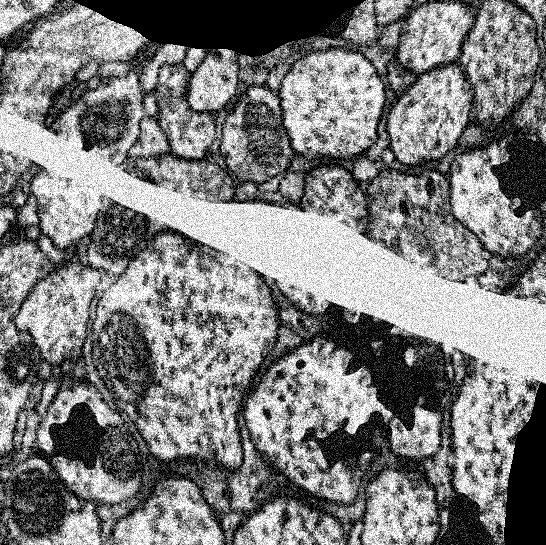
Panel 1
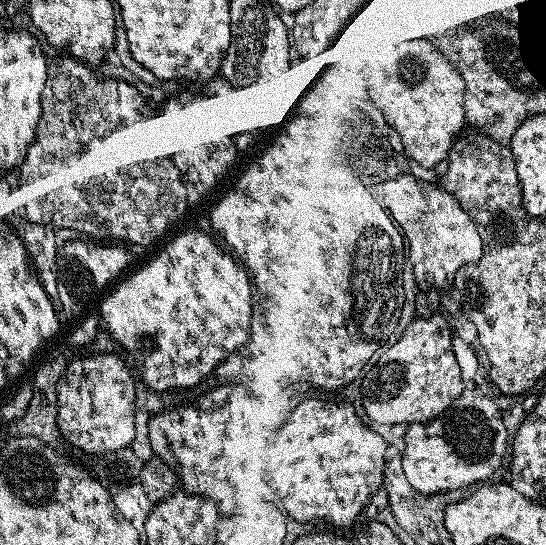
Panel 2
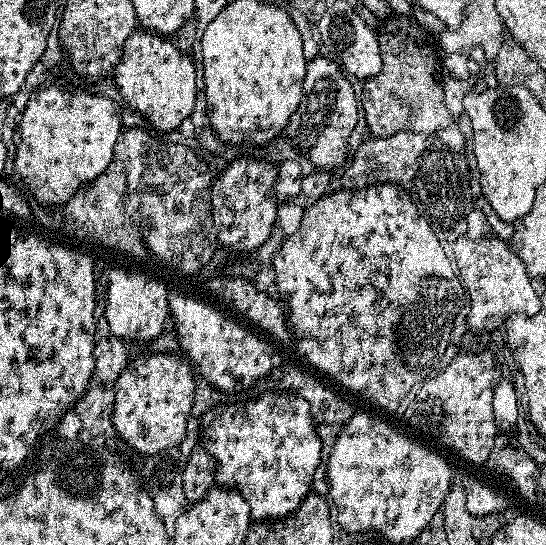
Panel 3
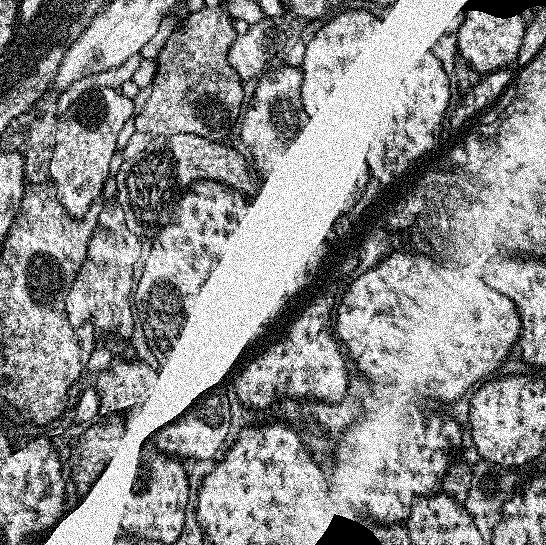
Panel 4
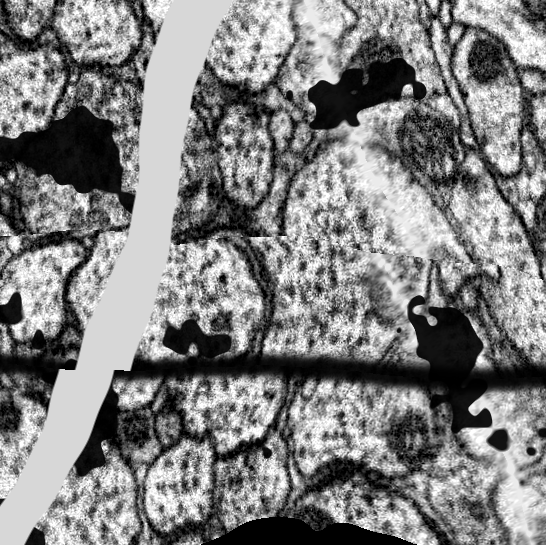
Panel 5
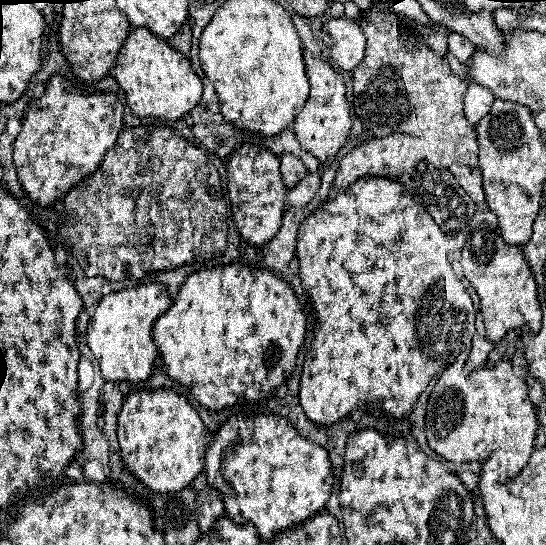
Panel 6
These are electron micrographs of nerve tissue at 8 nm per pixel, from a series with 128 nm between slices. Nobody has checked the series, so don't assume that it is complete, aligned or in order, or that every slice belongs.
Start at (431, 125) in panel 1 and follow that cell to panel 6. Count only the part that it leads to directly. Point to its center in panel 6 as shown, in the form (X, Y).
(158, 82)

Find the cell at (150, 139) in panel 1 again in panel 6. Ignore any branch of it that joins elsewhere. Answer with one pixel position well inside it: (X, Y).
(470, 179)

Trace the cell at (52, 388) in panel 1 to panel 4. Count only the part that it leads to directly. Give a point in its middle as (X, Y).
(88, 406)

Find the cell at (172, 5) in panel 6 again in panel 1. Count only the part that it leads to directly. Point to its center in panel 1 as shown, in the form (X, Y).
(435, 31)

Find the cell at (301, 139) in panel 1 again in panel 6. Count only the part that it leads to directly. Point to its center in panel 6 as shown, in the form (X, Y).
(250, 51)

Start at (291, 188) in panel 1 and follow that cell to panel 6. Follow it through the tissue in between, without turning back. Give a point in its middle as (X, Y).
(292, 170)

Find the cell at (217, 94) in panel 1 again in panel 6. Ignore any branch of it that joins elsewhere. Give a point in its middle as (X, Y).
(346, 44)

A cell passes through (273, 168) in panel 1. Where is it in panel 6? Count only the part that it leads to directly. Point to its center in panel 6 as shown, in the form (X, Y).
(321, 128)

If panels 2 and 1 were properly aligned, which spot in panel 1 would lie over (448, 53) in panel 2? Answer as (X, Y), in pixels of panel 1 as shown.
(48, 98)

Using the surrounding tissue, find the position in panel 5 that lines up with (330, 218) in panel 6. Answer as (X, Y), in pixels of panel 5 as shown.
(322, 169)

